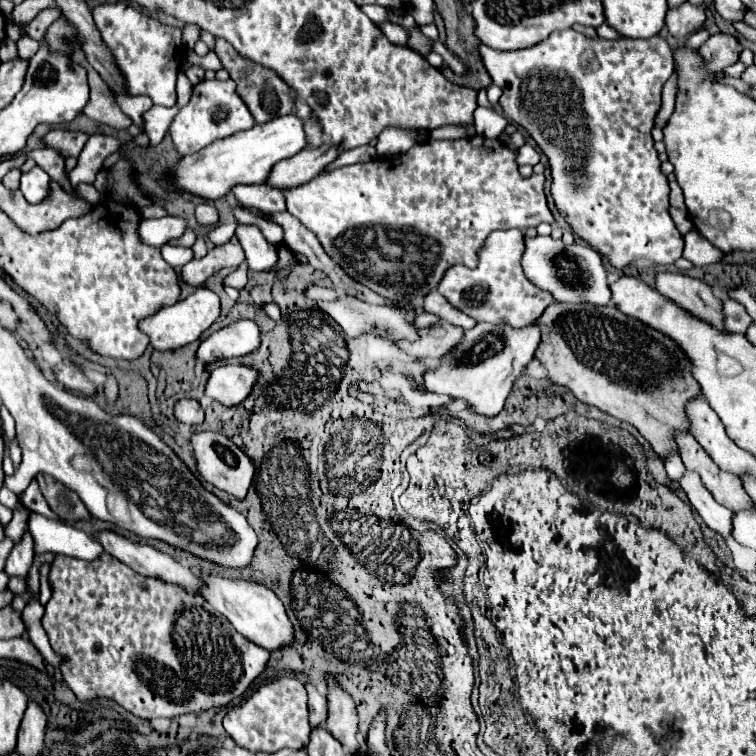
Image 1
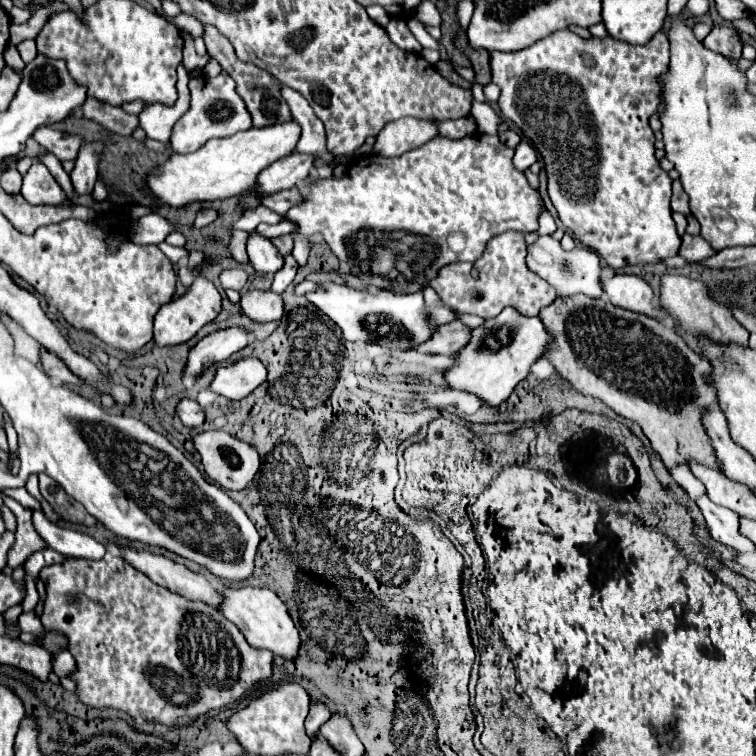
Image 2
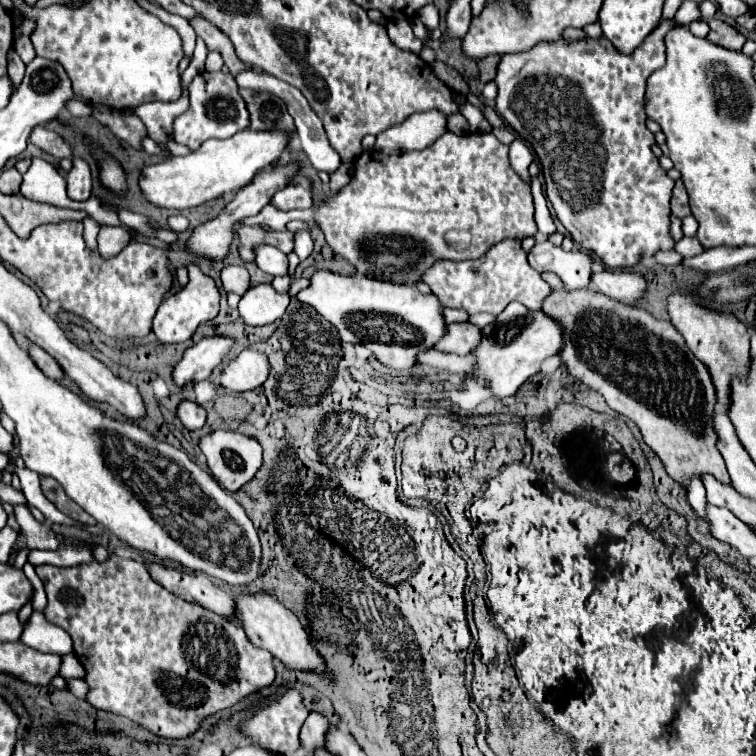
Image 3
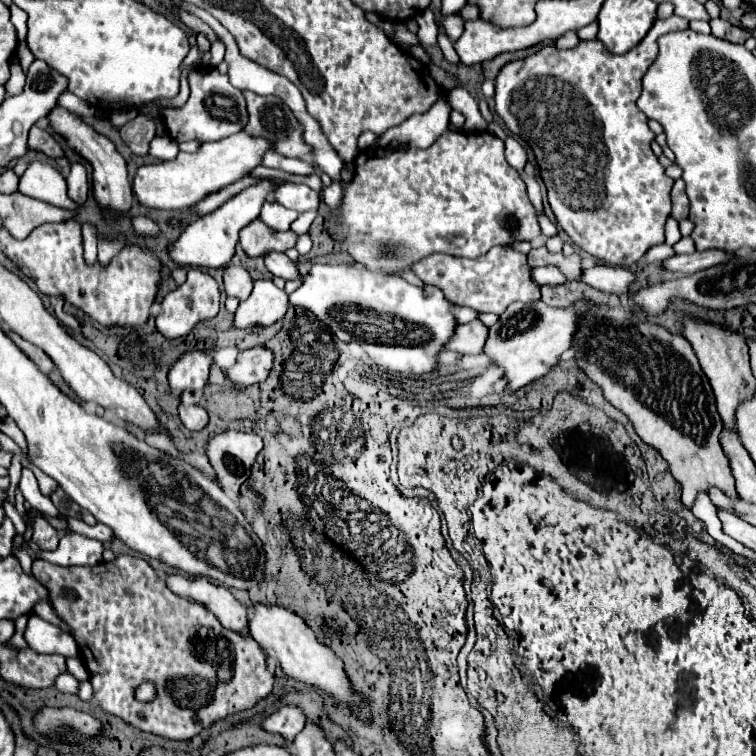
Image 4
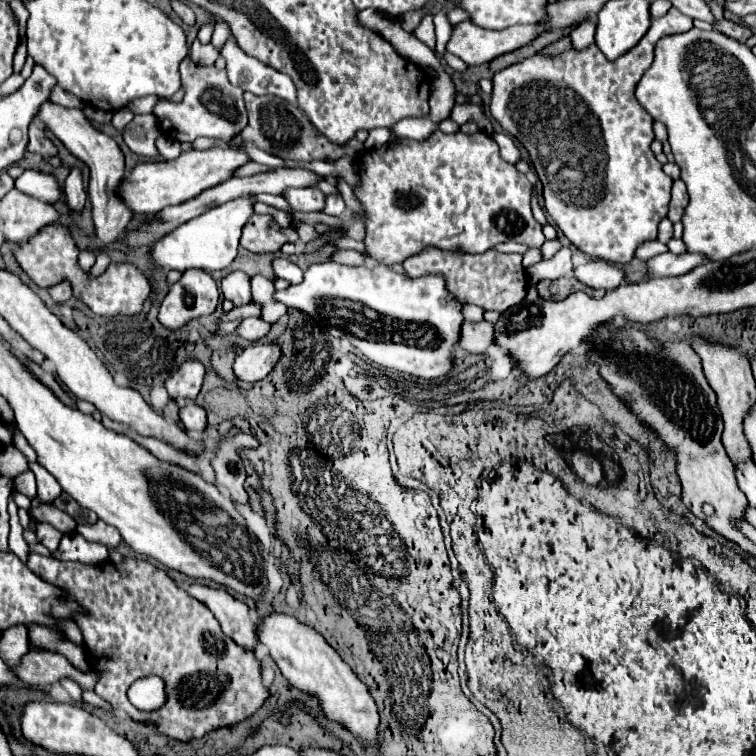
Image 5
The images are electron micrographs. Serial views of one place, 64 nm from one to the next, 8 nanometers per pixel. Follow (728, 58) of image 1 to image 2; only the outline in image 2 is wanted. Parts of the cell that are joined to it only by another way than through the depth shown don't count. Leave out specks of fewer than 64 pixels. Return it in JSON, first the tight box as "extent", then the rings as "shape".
{"extent":[702,26,742,60],"shape":[[[714,26],[712,32],[706,36],[702,42],[708,50],[714,50],[722,56],[728,56],[732,60],[738,60],[742,56],[742,40],[736,34],[734,28],[724,28],[724,26]]]}

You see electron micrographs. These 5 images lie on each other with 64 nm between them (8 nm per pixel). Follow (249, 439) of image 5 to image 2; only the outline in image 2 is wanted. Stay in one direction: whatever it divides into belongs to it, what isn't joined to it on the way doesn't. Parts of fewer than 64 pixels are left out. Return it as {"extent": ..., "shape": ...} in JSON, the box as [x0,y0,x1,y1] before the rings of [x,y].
{"extent":[194,430,260,490],"shape":[[[212,430],[212,432],[200,432],[194,438],[194,448],[202,456],[202,466],[204,474],[220,488],[226,490],[244,490],[252,480],[254,474],[260,470],[260,456],[256,448],[248,446],[246,442],[226,434],[224,430]]]}

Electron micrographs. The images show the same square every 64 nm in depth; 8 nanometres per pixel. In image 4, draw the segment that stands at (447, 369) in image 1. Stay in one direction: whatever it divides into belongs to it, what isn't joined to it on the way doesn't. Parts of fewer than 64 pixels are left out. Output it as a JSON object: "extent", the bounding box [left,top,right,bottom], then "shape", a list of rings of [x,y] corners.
{"extent":[484,302,588,392],"shape":[[[544,302],[536,304],[510,304],[500,320],[488,328],[488,340],[484,354],[490,364],[500,368],[506,390],[516,392],[530,380],[542,378],[556,364],[558,356],[572,344],[572,330],[576,328],[576,316],[582,316],[588,304],[574,304],[572,308],[548,308]]]}

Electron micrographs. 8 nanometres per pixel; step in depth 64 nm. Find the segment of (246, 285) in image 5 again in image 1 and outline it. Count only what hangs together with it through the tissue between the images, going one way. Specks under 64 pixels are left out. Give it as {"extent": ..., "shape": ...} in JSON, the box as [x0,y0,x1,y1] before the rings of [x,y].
{"extent":[224,262,248,290],"shape":[[[242,262],[234,272],[230,272],[230,274],[226,276],[224,284],[226,284],[226,286],[232,286],[232,288],[236,288],[236,290],[242,290],[242,288],[246,286],[246,272],[248,272],[248,264]]]}

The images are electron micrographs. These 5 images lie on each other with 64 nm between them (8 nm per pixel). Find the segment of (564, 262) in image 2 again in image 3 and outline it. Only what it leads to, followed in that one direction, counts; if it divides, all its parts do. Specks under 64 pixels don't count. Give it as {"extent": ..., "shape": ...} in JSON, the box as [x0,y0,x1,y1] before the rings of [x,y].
{"extent":[528,240,592,290],"shape":[[[550,240],[536,242],[528,252],[528,264],[538,272],[556,274],[562,280],[564,290],[590,288],[592,284],[592,256],[582,250],[564,252]]]}

